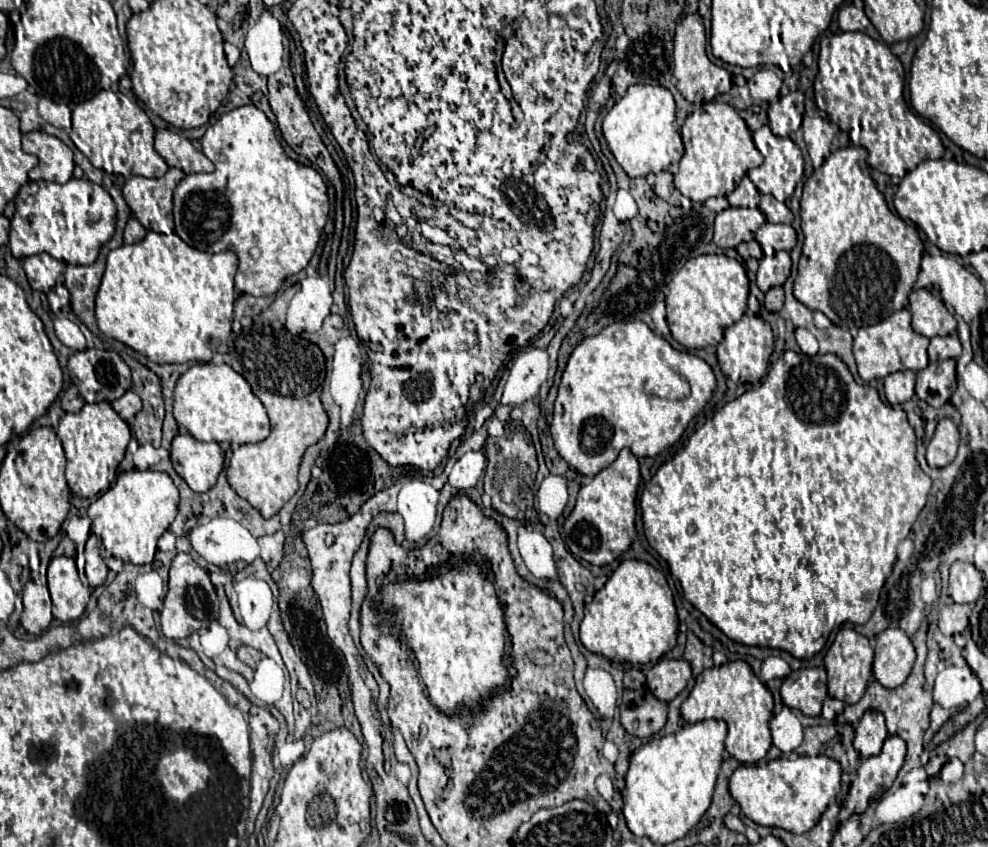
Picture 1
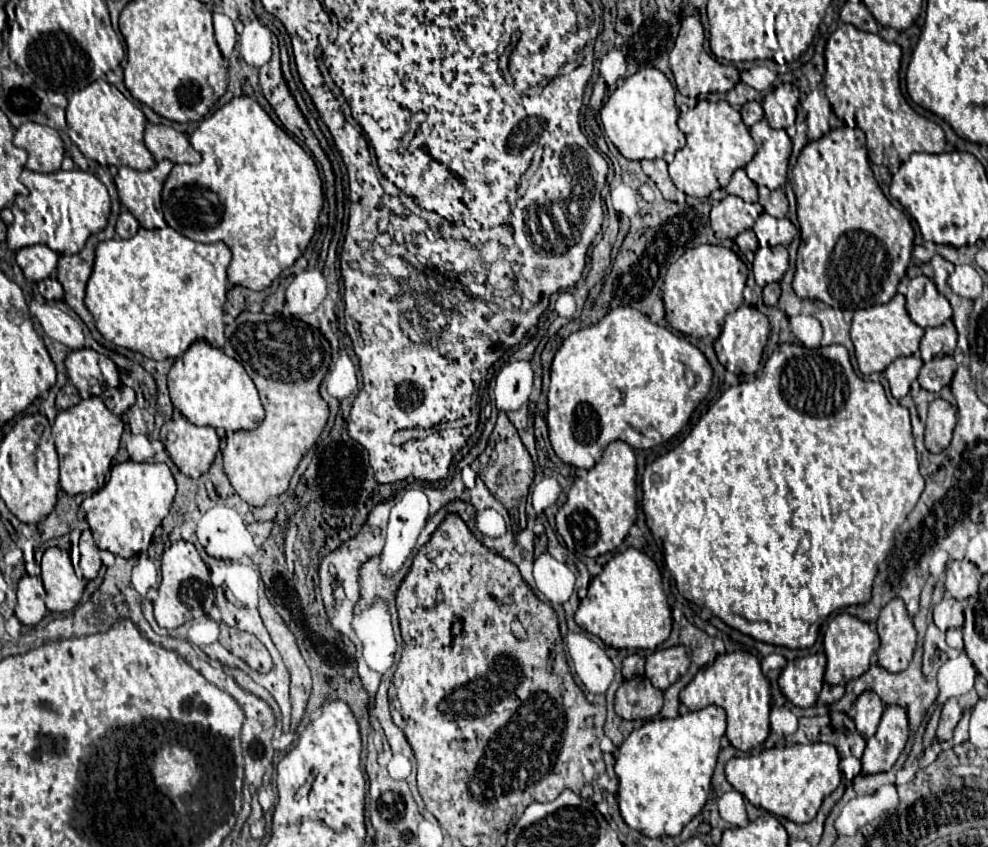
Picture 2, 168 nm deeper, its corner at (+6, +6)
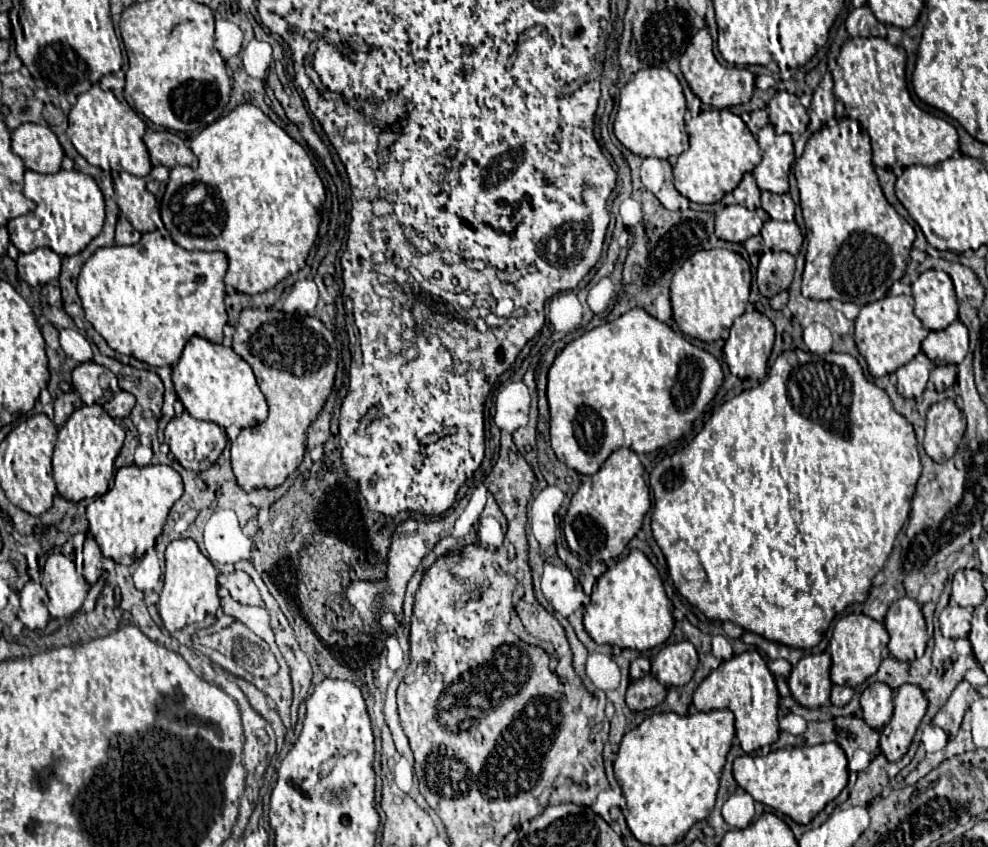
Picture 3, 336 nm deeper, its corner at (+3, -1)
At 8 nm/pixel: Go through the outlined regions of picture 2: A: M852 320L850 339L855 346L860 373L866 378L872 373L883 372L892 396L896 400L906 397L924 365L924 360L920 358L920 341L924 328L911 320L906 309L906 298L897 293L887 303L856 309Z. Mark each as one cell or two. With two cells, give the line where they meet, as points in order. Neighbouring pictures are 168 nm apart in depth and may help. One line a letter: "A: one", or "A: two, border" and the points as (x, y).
A: two, border (919, 356), (898, 356), (884, 372)

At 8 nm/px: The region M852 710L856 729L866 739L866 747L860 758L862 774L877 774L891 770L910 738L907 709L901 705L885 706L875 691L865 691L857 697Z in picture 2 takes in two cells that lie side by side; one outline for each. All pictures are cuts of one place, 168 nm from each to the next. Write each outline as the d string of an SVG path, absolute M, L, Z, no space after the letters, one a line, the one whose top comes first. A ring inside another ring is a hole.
M865 691L855 700L852 719L857 731L866 740L876 733L885 708L884 701L875 691Z
M888 705L881 717L876 733L873 737L866 740L866 747L860 760L862 763L862 774L877 774L887 772L892 769L899 755L903 753L908 738L909 732L909 718L907 709L901 705Z

